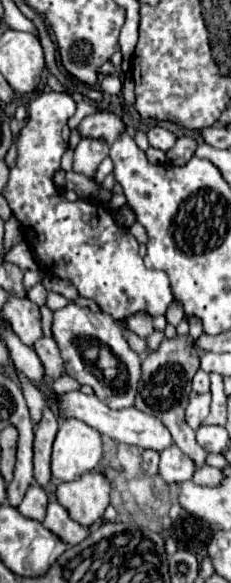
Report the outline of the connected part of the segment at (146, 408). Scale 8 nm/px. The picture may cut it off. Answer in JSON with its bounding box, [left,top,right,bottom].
[135,337,205,467]

